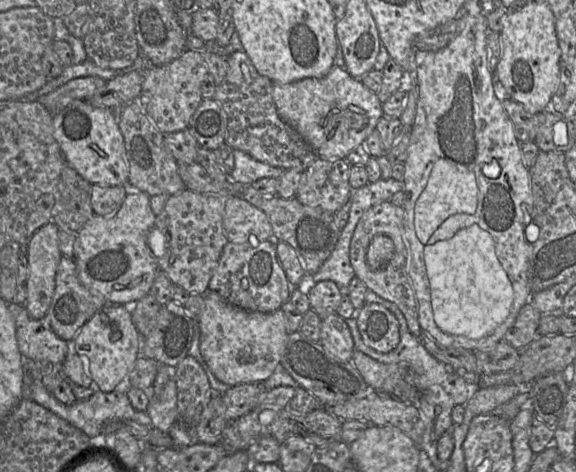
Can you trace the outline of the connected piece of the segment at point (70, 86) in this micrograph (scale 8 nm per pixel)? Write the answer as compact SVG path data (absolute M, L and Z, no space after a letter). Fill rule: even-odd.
M100 77L77 78L41 96L38 100L52 115L75 100L89 100L102 91L106 81Z

